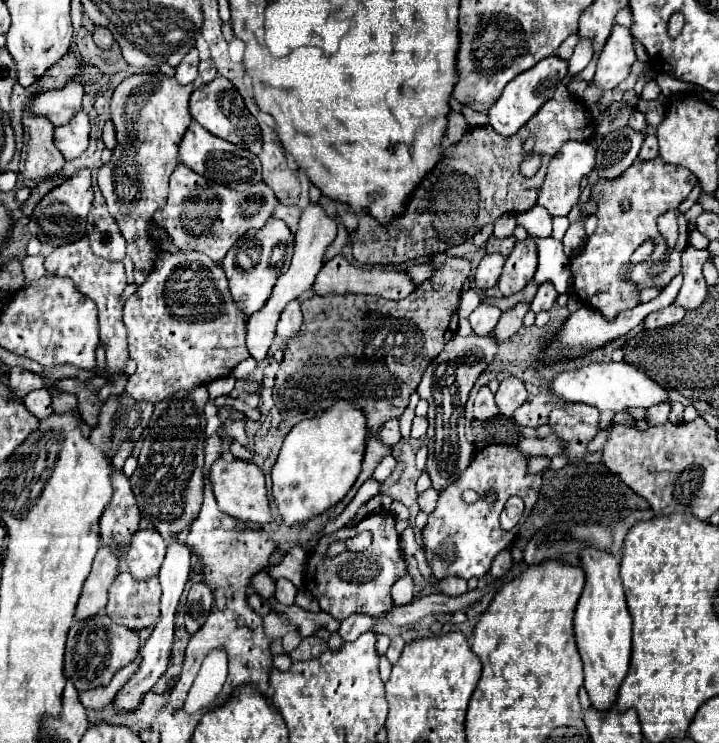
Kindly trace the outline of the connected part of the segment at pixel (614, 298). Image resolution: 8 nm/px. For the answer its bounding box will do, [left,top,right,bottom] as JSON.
[570,157,696,319]

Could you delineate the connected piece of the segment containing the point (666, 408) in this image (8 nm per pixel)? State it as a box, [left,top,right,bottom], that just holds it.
[646,403,672,425]

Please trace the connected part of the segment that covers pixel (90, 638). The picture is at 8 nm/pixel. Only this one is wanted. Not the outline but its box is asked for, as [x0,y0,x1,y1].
[64,615,140,691]

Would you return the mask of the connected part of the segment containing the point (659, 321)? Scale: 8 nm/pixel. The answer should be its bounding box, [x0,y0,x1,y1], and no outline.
[644,307,684,329]

